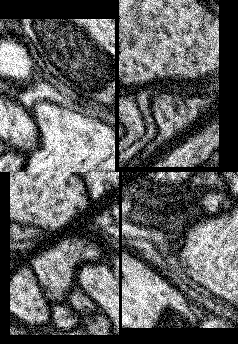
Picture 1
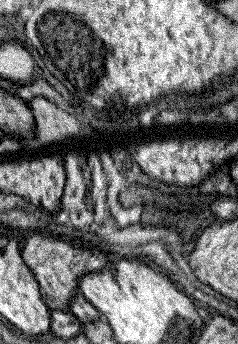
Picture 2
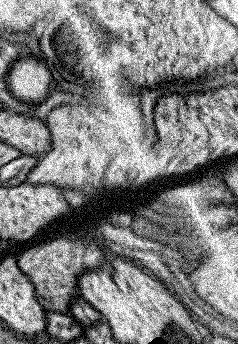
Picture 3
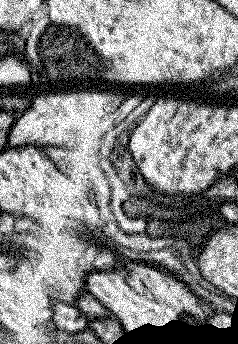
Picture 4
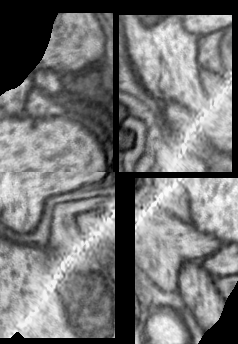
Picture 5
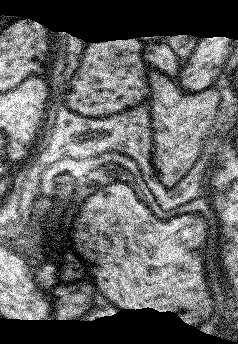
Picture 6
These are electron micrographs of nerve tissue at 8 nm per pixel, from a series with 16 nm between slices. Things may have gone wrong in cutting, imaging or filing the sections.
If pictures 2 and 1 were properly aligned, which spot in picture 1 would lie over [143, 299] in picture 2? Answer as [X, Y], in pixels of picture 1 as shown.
[136, 286]

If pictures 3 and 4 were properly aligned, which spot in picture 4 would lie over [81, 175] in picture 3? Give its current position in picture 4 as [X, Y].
[63, 136]

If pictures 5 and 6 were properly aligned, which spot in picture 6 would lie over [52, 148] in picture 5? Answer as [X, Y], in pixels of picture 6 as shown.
[103, 243]

